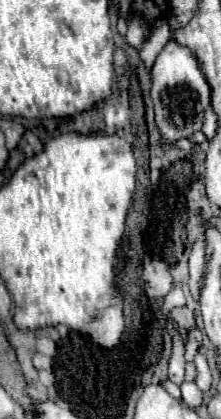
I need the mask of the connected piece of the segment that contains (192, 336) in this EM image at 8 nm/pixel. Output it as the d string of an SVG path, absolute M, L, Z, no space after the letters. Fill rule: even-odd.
M194 326L186 334L186 360L194 360L198 348L202 346L202 340L204 340L204 332L200 330L200 326Z

